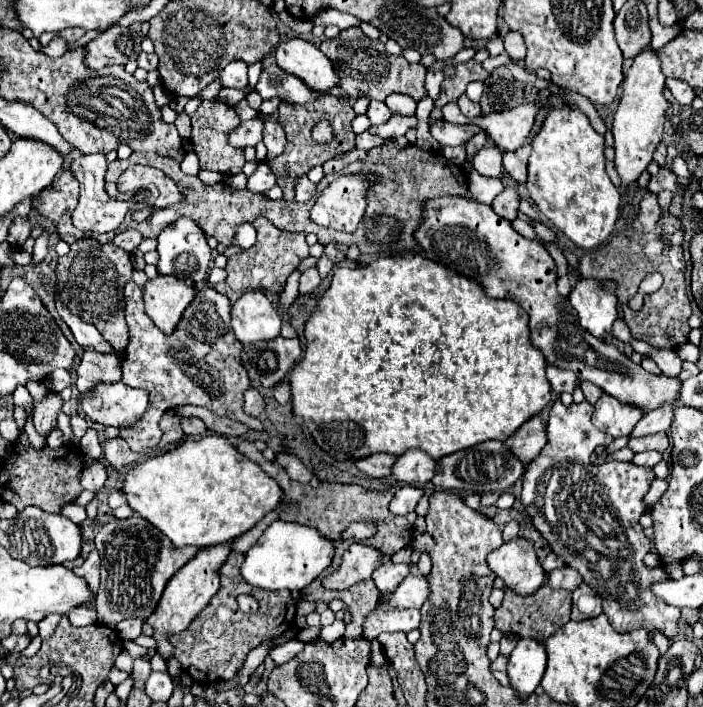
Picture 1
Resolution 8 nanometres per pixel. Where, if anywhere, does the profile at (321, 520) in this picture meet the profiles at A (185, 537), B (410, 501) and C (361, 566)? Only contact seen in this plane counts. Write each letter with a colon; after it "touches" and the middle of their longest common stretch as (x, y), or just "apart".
A: touches (262, 470)
B: touches (389, 504)
C: touches (376, 548)

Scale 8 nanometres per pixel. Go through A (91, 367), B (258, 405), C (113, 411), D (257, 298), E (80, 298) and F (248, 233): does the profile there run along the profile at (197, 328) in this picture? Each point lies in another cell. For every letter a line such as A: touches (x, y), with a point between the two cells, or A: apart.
A: touches (121, 370)
B: touches (243, 403)
C: touches (149, 401)
D: touches (232, 326)
E: touches (124, 313)
F: apart

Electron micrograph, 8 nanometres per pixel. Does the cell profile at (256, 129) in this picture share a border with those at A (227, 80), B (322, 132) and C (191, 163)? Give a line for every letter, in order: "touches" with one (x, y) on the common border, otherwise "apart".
A: apart
B: apart
C: apart

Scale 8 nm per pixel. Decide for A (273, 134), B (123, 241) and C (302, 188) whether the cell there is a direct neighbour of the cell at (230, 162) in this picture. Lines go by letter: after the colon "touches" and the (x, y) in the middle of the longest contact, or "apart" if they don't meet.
A: apart
B: apart
C: apart

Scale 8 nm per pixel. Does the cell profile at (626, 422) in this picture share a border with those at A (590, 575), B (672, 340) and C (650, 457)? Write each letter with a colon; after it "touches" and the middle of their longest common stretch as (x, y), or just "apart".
A: touches (596, 426)
B: apart
C: apart

